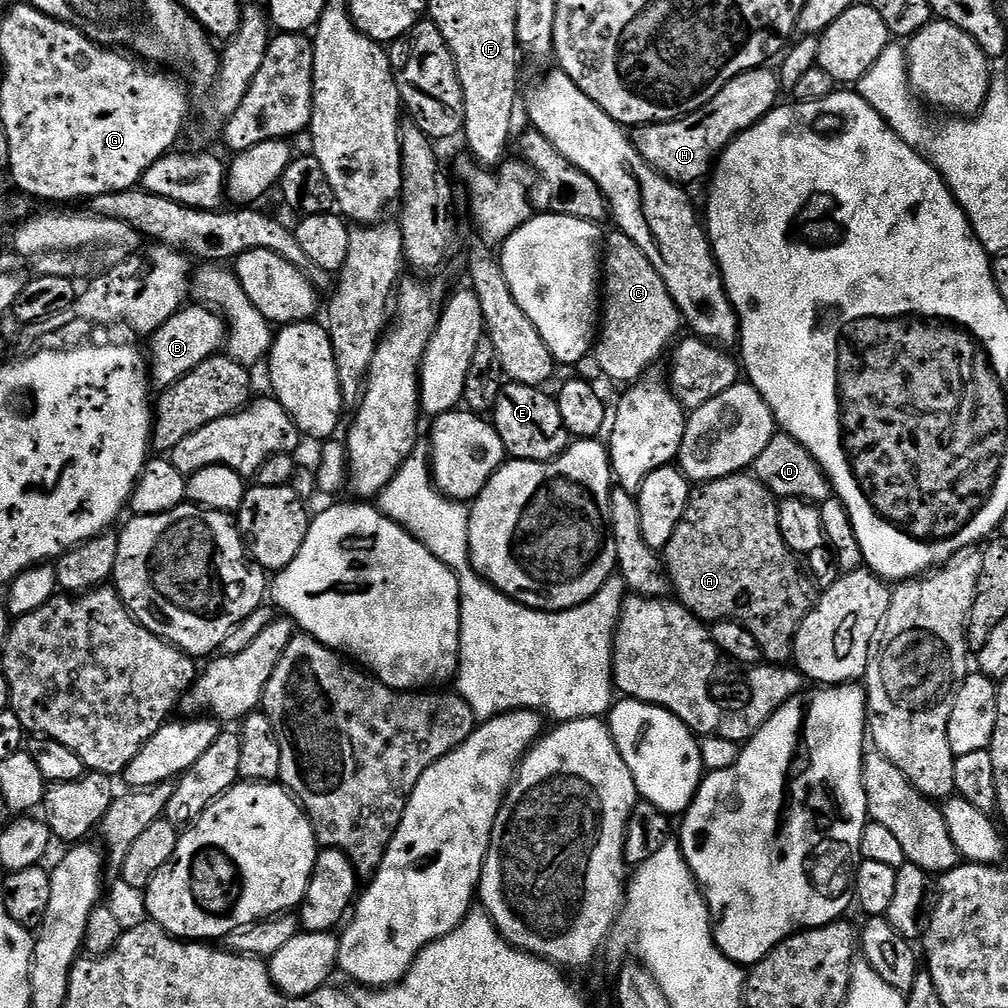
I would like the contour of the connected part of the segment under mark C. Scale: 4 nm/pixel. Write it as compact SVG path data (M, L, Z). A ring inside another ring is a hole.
M612 230L609 236L607 233L602 244L602 319L599 321L598 335L594 341L597 366L612 380L639 381L649 371L647 368L664 351L669 351L670 345L681 335L680 328L682 329L680 312L676 309L676 303L666 282L662 282L650 258L642 254L640 247L626 233L619 230Z

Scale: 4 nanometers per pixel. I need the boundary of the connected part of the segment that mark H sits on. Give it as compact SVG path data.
M765 66L738 74L738 78L726 82L726 86L722 86L722 90L718 90L716 97L710 102L706 102L706 106L702 106L678 120L637 127L634 132L636 149L646 158L648 164L659 170L665 178L674 180L681 186L689 186L688 184L702 179L704 175L705 179L713 171L720 153L732 143L735 136L745 132L747 128L754 127L767 112L777 107L779 100L776 99L782 96L780 77L773 69L772 72L770 69L771 67Z

